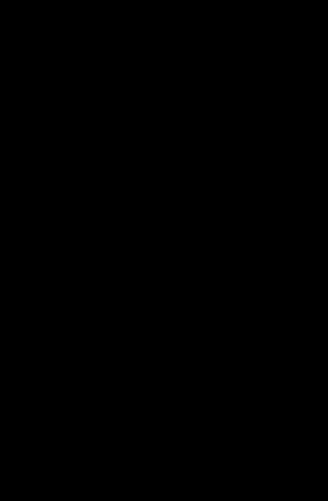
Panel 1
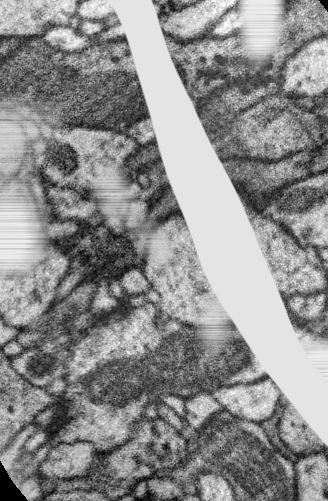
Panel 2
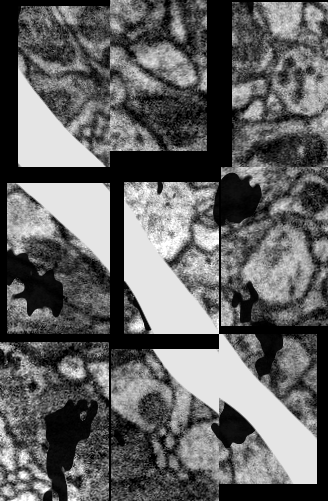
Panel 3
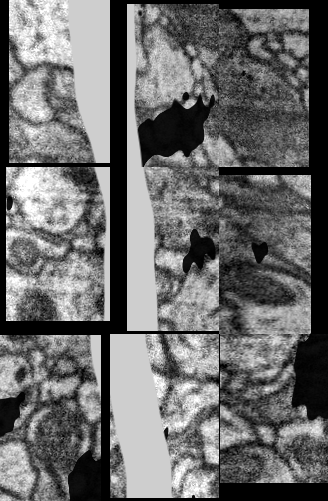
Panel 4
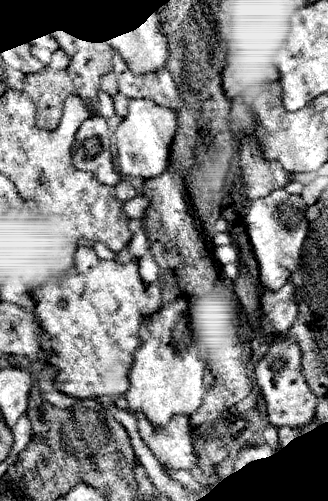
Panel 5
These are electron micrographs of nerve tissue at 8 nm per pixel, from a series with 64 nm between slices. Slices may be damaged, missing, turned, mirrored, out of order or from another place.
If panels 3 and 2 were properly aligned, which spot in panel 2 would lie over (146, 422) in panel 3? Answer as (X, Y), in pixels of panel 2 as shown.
(65, 139)

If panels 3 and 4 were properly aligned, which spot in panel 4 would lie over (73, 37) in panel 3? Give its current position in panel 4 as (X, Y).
(281, 454)

